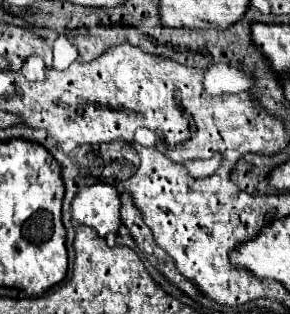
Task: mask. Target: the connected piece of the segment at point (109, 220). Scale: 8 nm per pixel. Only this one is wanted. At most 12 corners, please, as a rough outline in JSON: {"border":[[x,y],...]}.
{"border":[[104,181],[80,189],[72,219],[100,237],[122,225],[118,189]]}

